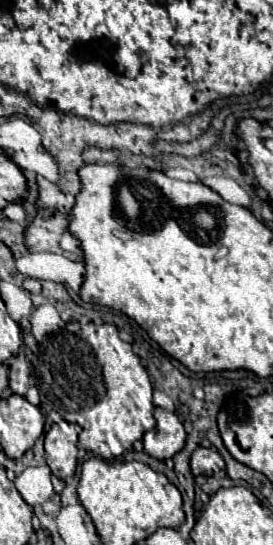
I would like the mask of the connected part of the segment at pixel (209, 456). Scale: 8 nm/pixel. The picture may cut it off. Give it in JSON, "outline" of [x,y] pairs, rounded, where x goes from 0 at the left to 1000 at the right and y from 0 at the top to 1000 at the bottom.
{"outline":[[[733,818],[711,826],[696,855],[703,855],[711,873],[784,873],[791,866],[821,859],[821,844],[791,826]]]}

